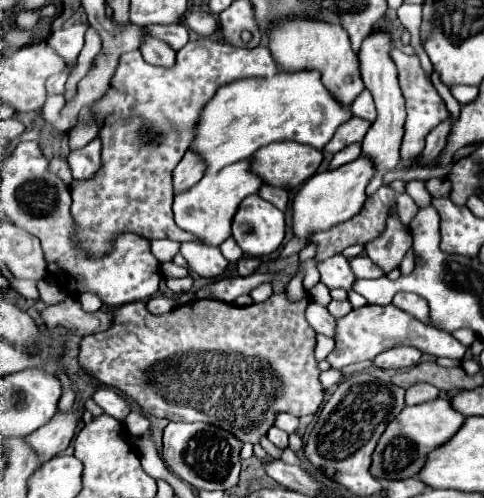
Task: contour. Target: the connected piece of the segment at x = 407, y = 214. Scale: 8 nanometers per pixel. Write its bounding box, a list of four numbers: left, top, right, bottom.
[396,193,418,223]

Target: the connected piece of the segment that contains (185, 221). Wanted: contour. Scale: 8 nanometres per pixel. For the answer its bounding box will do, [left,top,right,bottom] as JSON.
[174,159,260,247]

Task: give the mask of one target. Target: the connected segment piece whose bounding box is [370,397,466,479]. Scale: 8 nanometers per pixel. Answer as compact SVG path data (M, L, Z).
M434 399L422 405L414 405L414 407L404 407L402 413L388 425L388 429L382 433L374 453L372 453L372 465L370 465L370 473L376 479L408 479L408 477L416 477L418 471L422 469L426 455L442 445L444 441L448 441L464 423L464 415L454 411L448 399Z

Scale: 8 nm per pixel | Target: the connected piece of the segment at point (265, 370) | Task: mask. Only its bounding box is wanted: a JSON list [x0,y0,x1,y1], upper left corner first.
[78,293,324,443]

